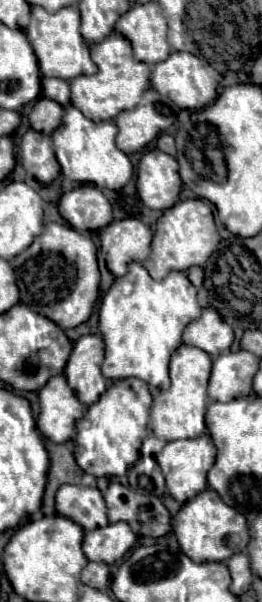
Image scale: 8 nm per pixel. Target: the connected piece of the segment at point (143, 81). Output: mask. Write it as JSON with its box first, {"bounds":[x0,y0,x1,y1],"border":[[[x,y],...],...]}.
{"bounds":[71,33,151,121],"border":[[[111,33],[103,43],[93,45],[91,59],[99,71],[95,75],[81,75],[71,79],[71,105],[85,113],[85,117],[91,121],[111,121],[117,117],[117,113],[133,109],[149,87],[151,67],[133,59],[129,41],[125,41],[125,37],[119,33]]]}

